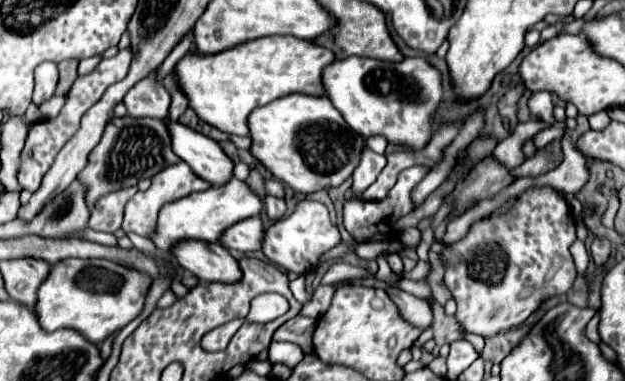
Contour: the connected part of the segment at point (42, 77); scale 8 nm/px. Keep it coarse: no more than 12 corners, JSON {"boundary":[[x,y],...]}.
{"boundary":[[57,64],[35,68],[33,102],[41,104],[55,94]]}

